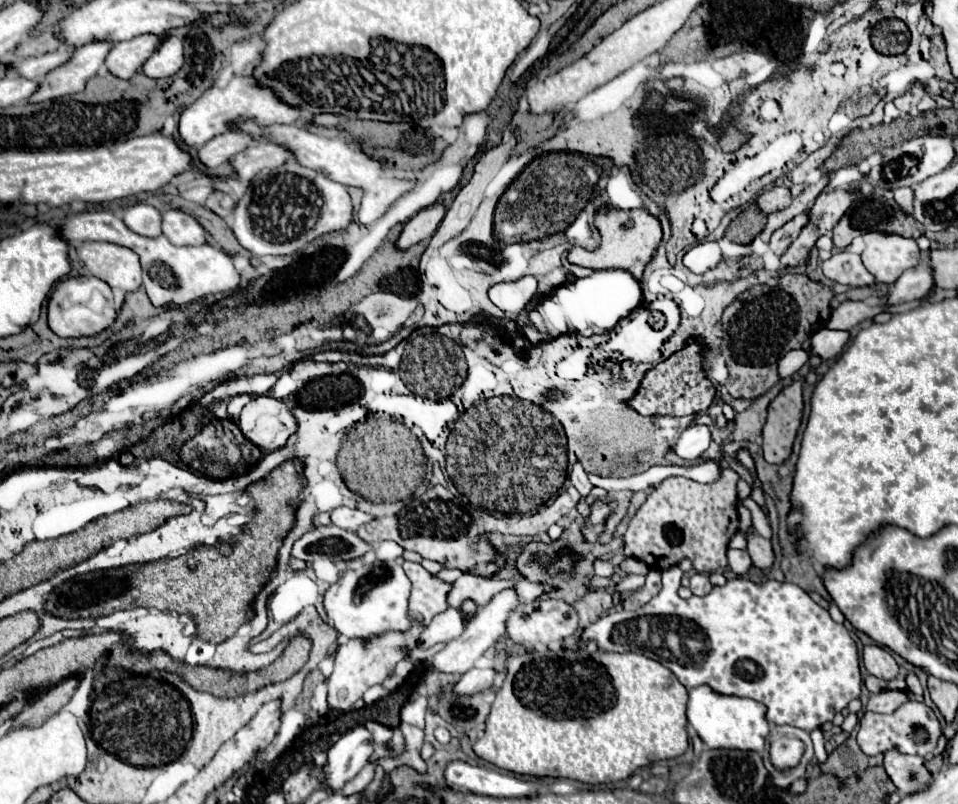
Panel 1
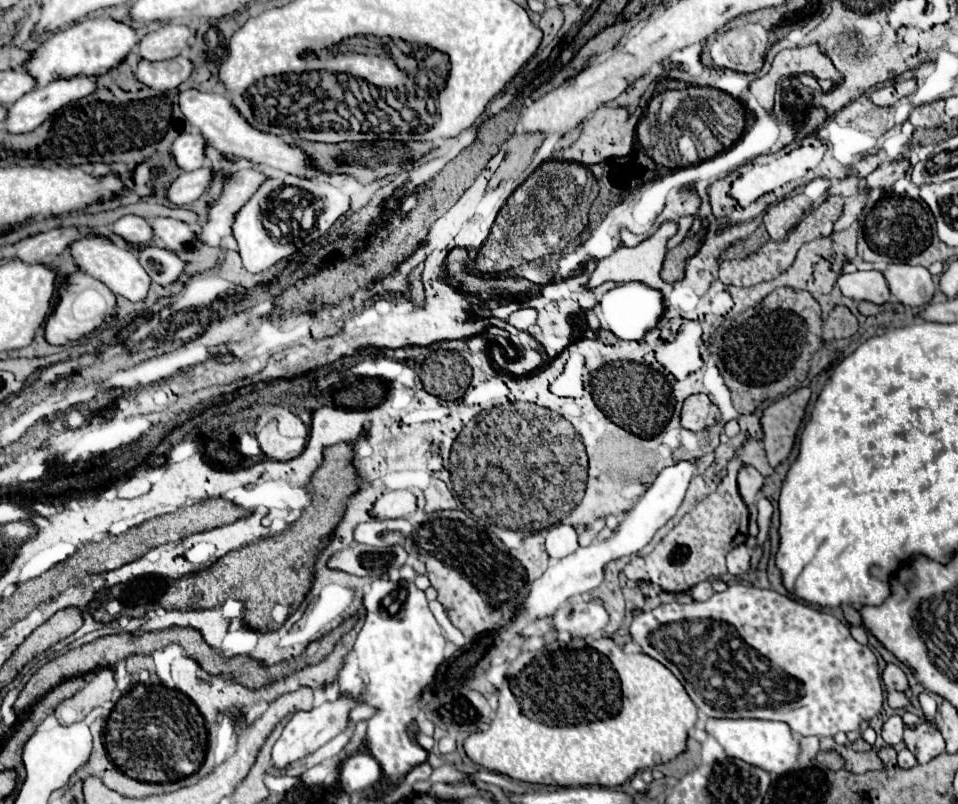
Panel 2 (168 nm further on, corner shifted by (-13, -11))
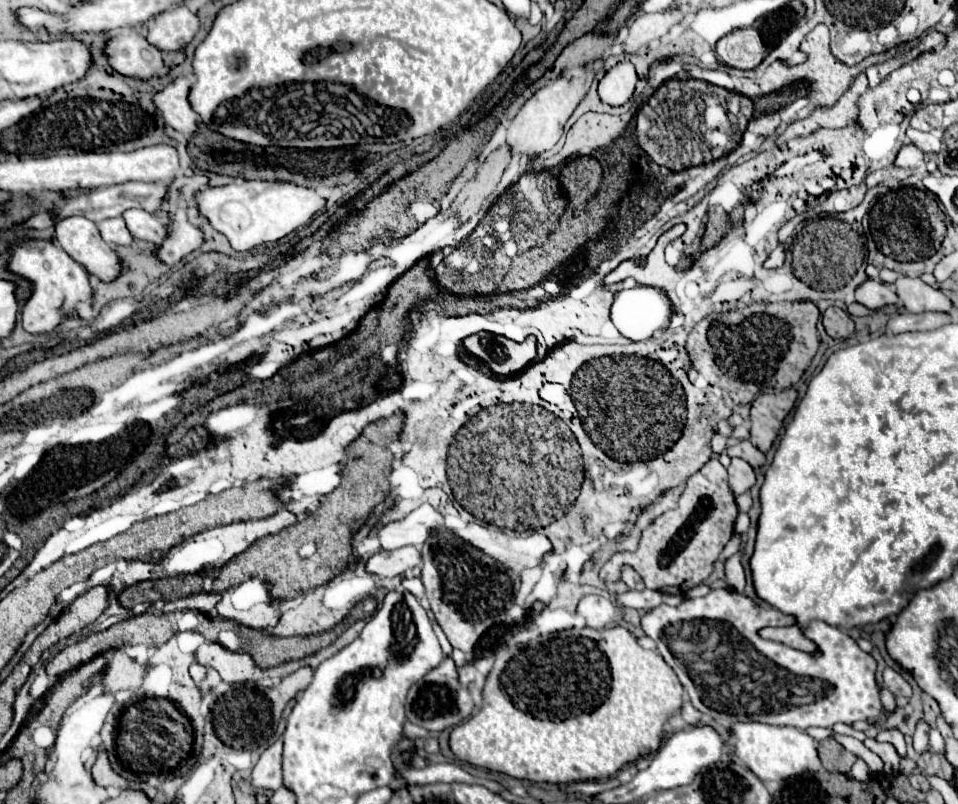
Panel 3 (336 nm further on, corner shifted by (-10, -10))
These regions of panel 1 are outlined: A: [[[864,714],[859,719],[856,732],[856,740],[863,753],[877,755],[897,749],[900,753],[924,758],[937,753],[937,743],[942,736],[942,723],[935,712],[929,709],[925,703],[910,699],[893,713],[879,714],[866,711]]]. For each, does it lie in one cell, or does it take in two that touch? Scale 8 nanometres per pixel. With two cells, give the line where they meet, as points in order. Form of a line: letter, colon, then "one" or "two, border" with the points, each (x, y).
A: one

